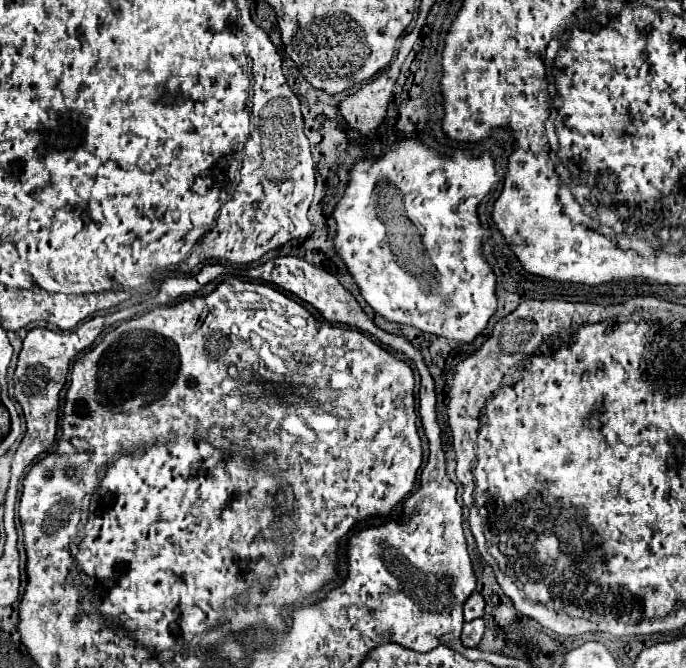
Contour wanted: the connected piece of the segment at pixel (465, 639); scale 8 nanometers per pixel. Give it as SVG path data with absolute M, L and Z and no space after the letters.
M474 619L474 621L468 621L464 623L464 629L462 629L462 643L466 647L476 647L480 643L484 635L484 619Z

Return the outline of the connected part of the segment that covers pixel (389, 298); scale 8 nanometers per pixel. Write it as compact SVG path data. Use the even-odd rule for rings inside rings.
M400 137L400 141L396 141L396 149L390 149L386 153L382 153L380 157L360 157L352 163L350 167L350 179L346 185L346 191L342 195L342 199L336 203L334 207L334 219L336 219L336 235L334 235L334 251L336 255L342 259L342 263L346 265L348 273L352 275L352 279L356 281L362 297L366 299L366 303L382 317L386 317L388 321L396 321L396 323L406 323L412 327L418 327L426 333L434 333L434 335L442 335L446 339L454 339L454 341L474 341L478 333L484 331L484 327L488 325L488 319L494 315L496 311L496 275L492 271L492 267L488 265L484 253L482 253L482 223L478 219L478 203L488 197L492 185L496 183L496 169L494 169L494 153L492 151L482 151L480 157L450 157L450 155L442 155L436 149L424 145L418 137Z

